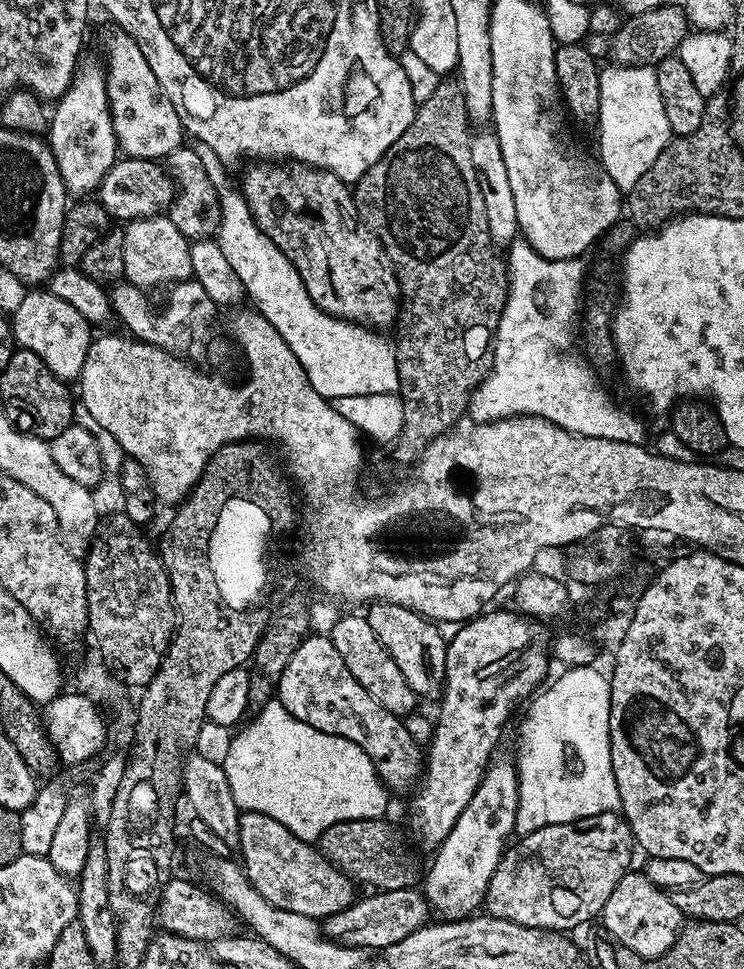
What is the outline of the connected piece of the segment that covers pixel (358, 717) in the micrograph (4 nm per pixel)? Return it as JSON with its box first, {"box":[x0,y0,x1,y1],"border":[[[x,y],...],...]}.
{"box":[278,634,422,793],"border":[[[309,634],[304,637],[298,650],[294,650],[290,662],[286,662],[278,678],[278,699],[286,710],[290,710],[290,714],[294,714],[294,718],[362,746],[374,762],[381,782],[393,793],[404,792],[417,783],[422,772],[421,745],[420,748],[416,745],[415,738],[408,733],[401,717],[378,706],[378,702],[374,702],[374,698],[358,686],[358,678],[346,670],[342,654],[334,650],[327,635]]]}

